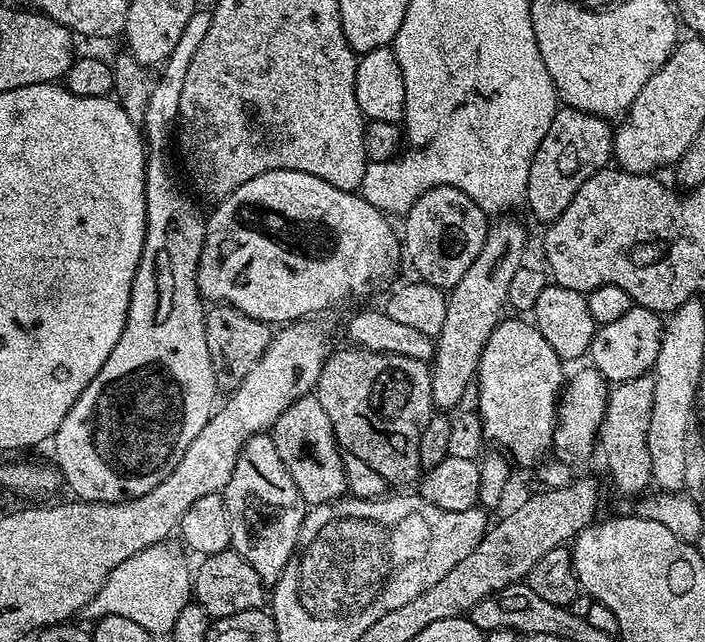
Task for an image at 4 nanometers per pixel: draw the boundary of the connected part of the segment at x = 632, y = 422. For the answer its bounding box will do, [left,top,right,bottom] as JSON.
[598,374,654,498]

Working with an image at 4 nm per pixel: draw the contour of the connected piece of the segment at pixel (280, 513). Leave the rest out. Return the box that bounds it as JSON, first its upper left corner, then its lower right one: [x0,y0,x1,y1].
[222,435,306,585]

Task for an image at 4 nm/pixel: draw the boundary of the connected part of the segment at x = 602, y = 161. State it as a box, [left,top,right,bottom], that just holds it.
[526,107,614,226]

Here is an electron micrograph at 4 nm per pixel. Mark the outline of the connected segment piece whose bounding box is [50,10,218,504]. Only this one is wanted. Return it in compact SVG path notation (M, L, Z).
M198 10L193 14L190 22L186 22L186 30L182 30L182 38L178 38L178 46L174 46L167 60L163 61L164 77L151 85L149 108L142 127L147 147L151 149L147 153L144 169L146 238L140 265L134 274L126 326L122 330L122 338L118 338L118 346L114 346L110 358L102 362L102 370L94 374L94 382L82 390L78 402L70 406L66 418L62 418L62 426L58 426L50 441L52 452L56 455L55 467L60 469L66 488L68 484L69 490L76 495L73 497L80 502L122 504L142 498L142 494L150 494L150 490L154 490L154 486L158 486L158 482L165 480L178 462L182 462L190 442L194 442L198 430L206 426L217 403L218 389L204 329L206 304L196 285L196 267L204 245L206 220L202 212L200 216L199 210L192 205L191 198L180 189L172 173L172 164L163 152L168 131L171 128L173 131L178 124L178 101L182 98L186 70L190 70L190 61L210 30L211 17L208 10Z

